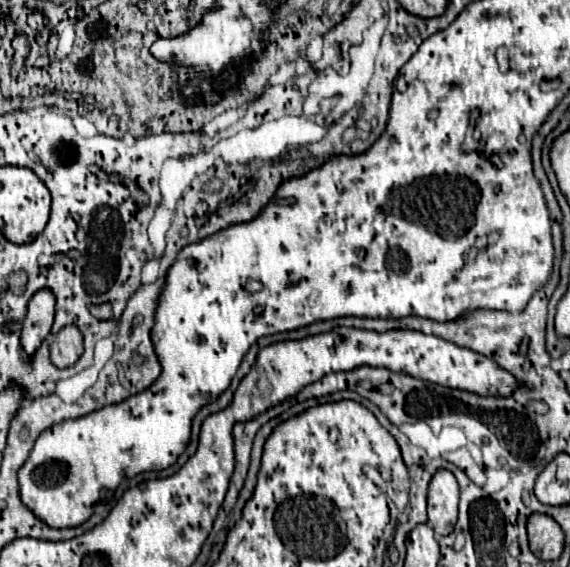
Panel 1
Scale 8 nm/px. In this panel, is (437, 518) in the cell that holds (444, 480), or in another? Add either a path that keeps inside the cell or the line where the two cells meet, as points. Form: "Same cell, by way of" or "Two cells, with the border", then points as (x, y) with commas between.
Same cell, by way of (449, 516)

